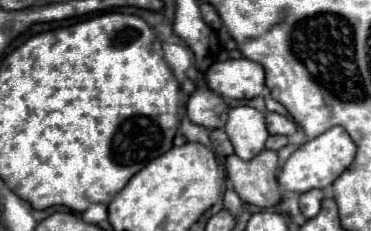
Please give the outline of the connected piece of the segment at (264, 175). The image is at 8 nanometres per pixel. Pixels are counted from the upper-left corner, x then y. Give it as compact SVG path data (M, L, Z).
M262 150L262 154L254 156L250 162L240 160L236 154L226 160L226 172L232 180L232 188L242 202L258 208L270 208L282 202L276 168L278 156L272 150Z

